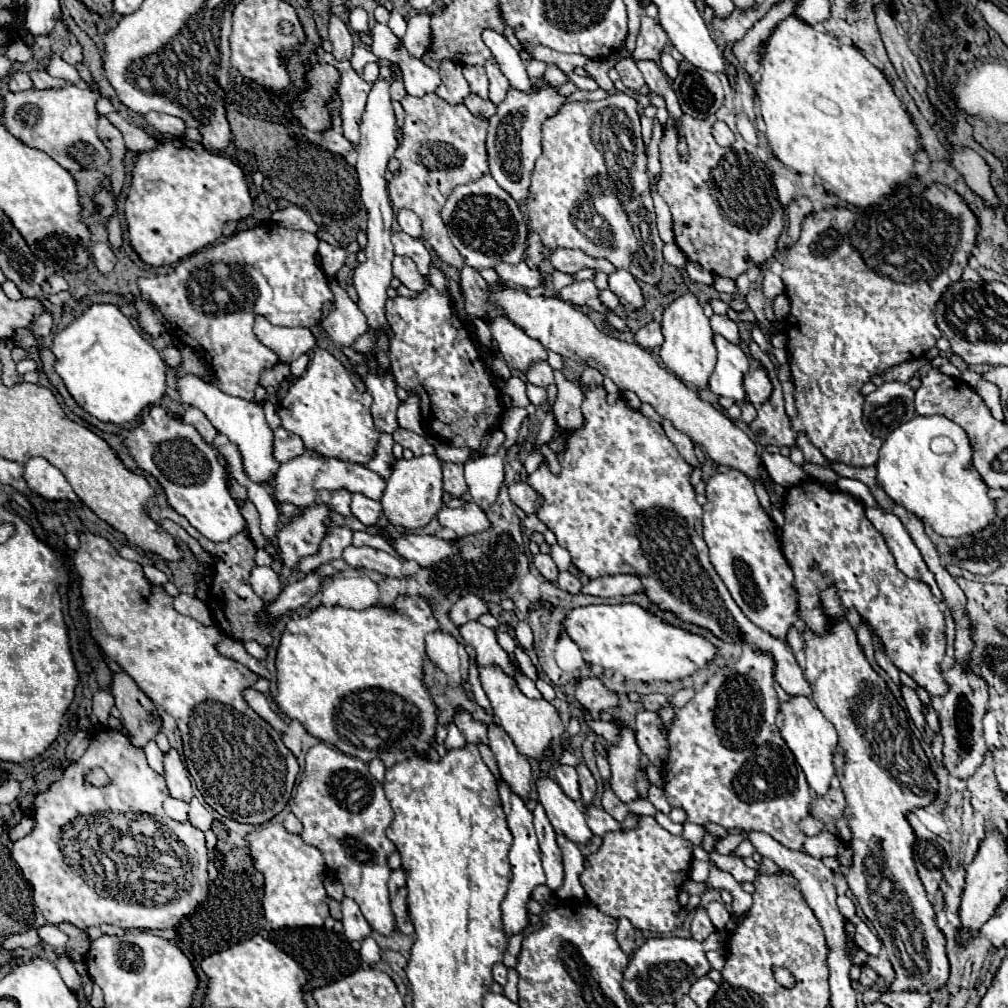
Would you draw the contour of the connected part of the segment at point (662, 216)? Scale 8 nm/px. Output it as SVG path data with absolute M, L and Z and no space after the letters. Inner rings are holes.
M652 185L652 201L654 201L654 209L656 209L656 217L658 217L658 231L660 231L660 239L664 243L672 243L674 241L674 233L672 233L672 215L668 205L660 199L658 191Z

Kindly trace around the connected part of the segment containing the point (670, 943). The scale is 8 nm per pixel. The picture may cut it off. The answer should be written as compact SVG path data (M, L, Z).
M654 937L648 939L642 947L634 951L630 957L628 969L624 973L624 991L628 1001L636 1003L680 1003L682 997L690 991L690 983L708 975L710 963L706 959L704 943L696 939L682 939L682 937Z

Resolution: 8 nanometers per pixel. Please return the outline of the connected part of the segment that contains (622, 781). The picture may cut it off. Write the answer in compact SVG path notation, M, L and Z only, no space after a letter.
M618 721L616 725L620 727L620 743L608 747L608 761L612 765L612 791L622 803L632 803L640 797L636 789L636 773L640 769L642 751L636 745L634 731Z

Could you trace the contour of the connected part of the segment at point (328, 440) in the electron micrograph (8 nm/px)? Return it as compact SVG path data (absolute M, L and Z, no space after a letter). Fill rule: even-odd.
M316 349L306 373L290 385L286 397L280 401L278 415L282 427L300 435L306 449L324 457L368 463L374 459L380 439L370 415L370 403L370 393L358 393L346 367L328 351Z

